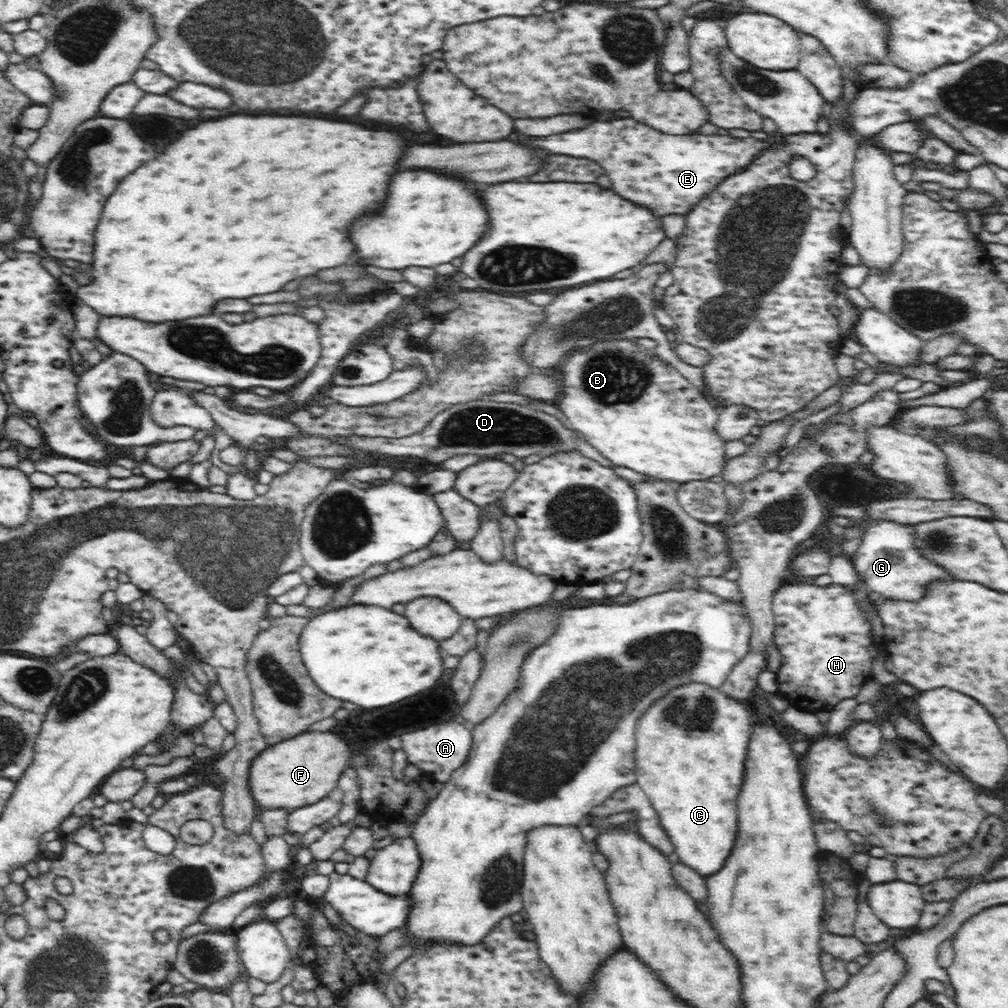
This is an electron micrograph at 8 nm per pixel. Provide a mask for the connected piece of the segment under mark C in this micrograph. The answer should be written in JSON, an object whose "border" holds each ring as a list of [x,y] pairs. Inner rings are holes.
{"border":[[[694,681],[694,684],[688,682],[678,688],[672,687],[658,708],[642,712],[642,720],[638,720],[634,732],[636,783],[660,814],[662,826],[672,838],[679,860],[705,877],[724,866],[734,846],[738,818],[736,794],[742,782],[742,764],[750,727],[750,712],[744,701],[740,703],[740,700],[726,695],[721,687],[706,688],[706,683]]]}

